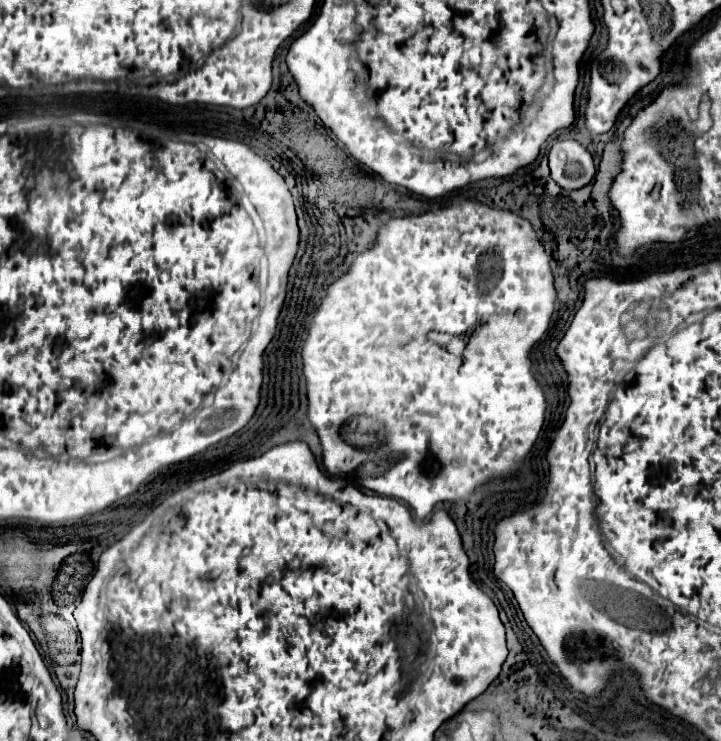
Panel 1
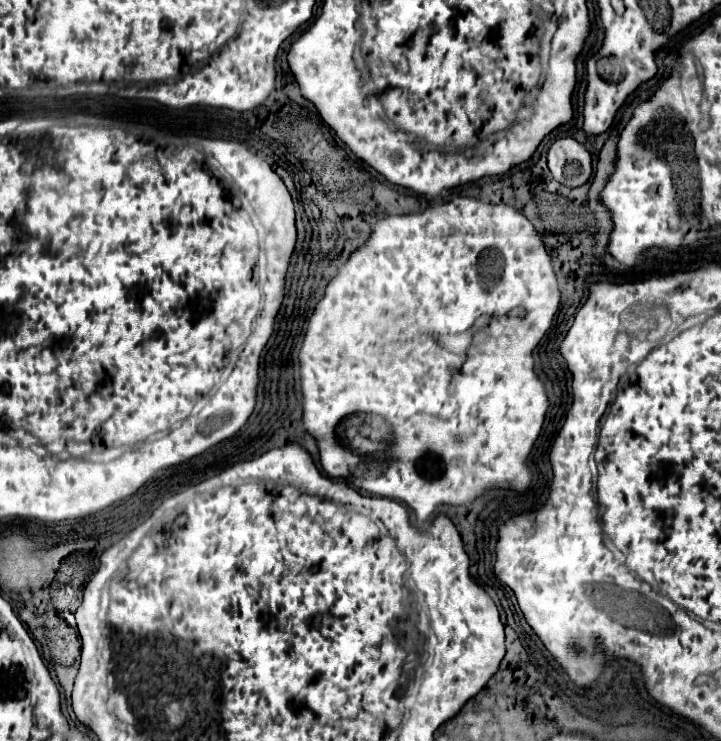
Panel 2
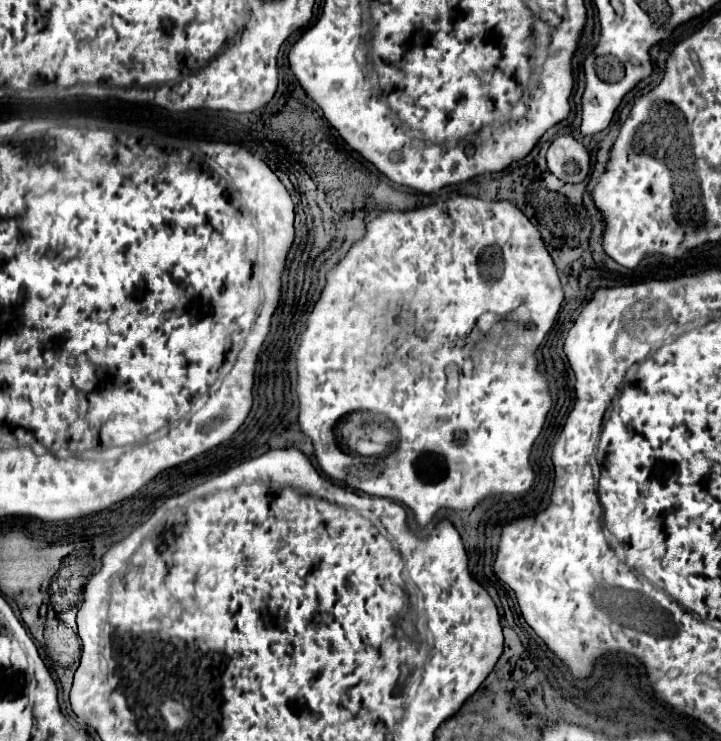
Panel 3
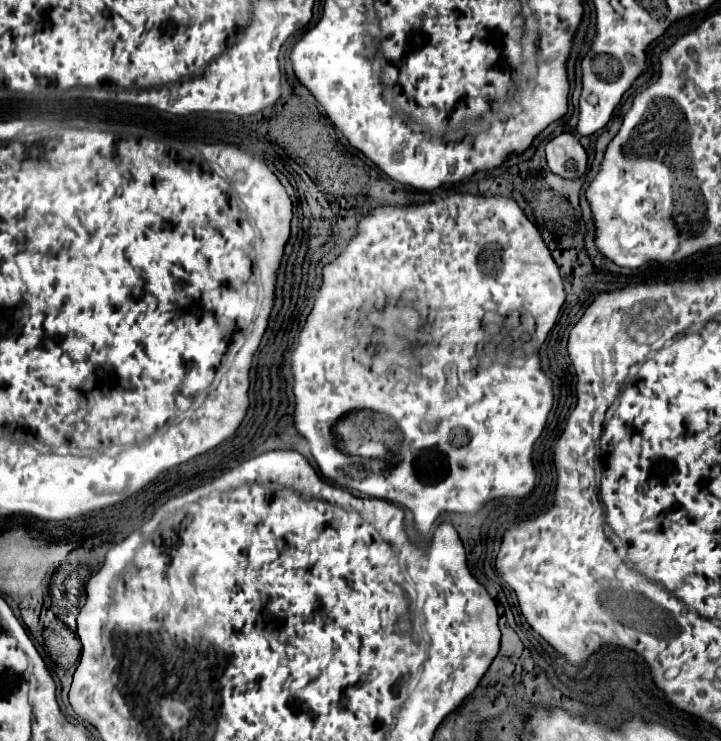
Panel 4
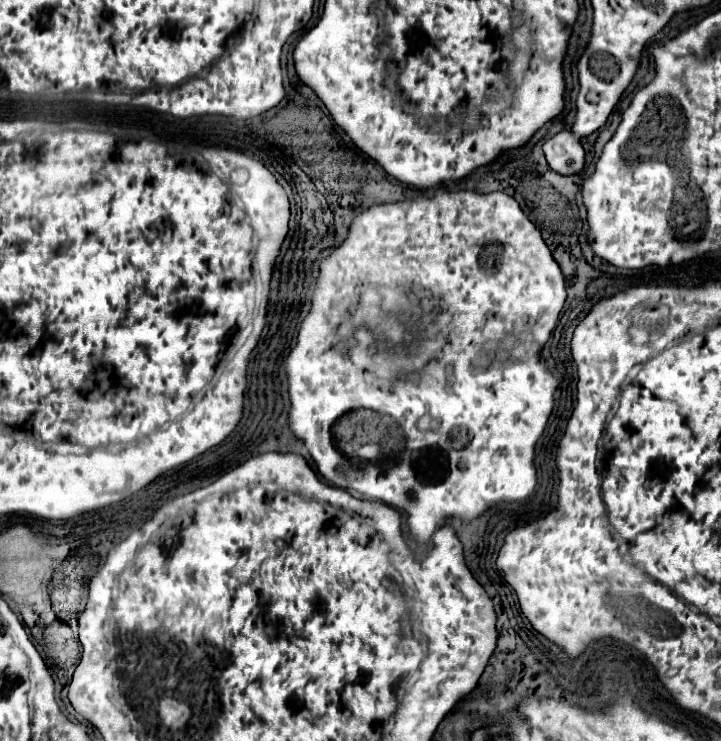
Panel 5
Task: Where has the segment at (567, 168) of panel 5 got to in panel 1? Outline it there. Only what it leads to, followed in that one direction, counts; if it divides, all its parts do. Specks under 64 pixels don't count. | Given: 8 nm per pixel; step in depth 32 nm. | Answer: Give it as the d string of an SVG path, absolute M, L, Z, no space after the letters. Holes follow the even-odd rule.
M558 140L548 154L552 180L564 190L580 190L592 182L596 166L592 154L576 140Z

